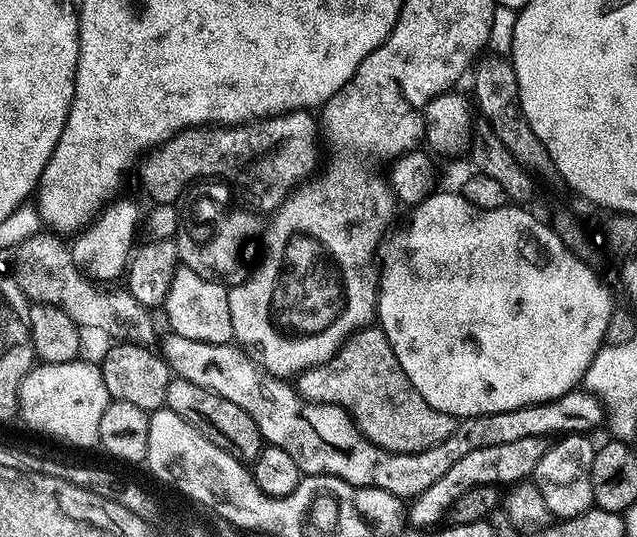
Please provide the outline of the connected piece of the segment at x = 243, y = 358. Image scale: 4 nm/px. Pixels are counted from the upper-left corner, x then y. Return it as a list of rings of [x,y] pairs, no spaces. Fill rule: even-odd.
[[[173,332],[168,336],[162,350],[171,371],[177,377],[192,380],[192,384],[200,384],[200,388],[208,388],[216,392],[216,396],[224,396],[224,400],[232,400],[232,404],[244,408],[262,433],[263,443],[284,448],[284,452],[296,460],[303,475],[327,474],[353,486],[383,490],[403,500],[413,500],[420,492],[432,488],[432,484],[436,484],[436,480],[440,480],[440,476],[444,476],[460,456],[468,456],[468,452],[476,452],[476,448],[492,448],[492,444],[508,444],[525,437],[586,434],[604,422],[604,407],[597,396],[585,388],[575,388],[551,402],[516,408],[512,412],[461,419],[454,434],[436,444],[436,448],[428,448],[419,454],[393,454],[366,441],[350,415],[340,407],[305,406],[289,381],[275,378],[267,370],[260,369],[243,347],[237,344],[204,344]]]

